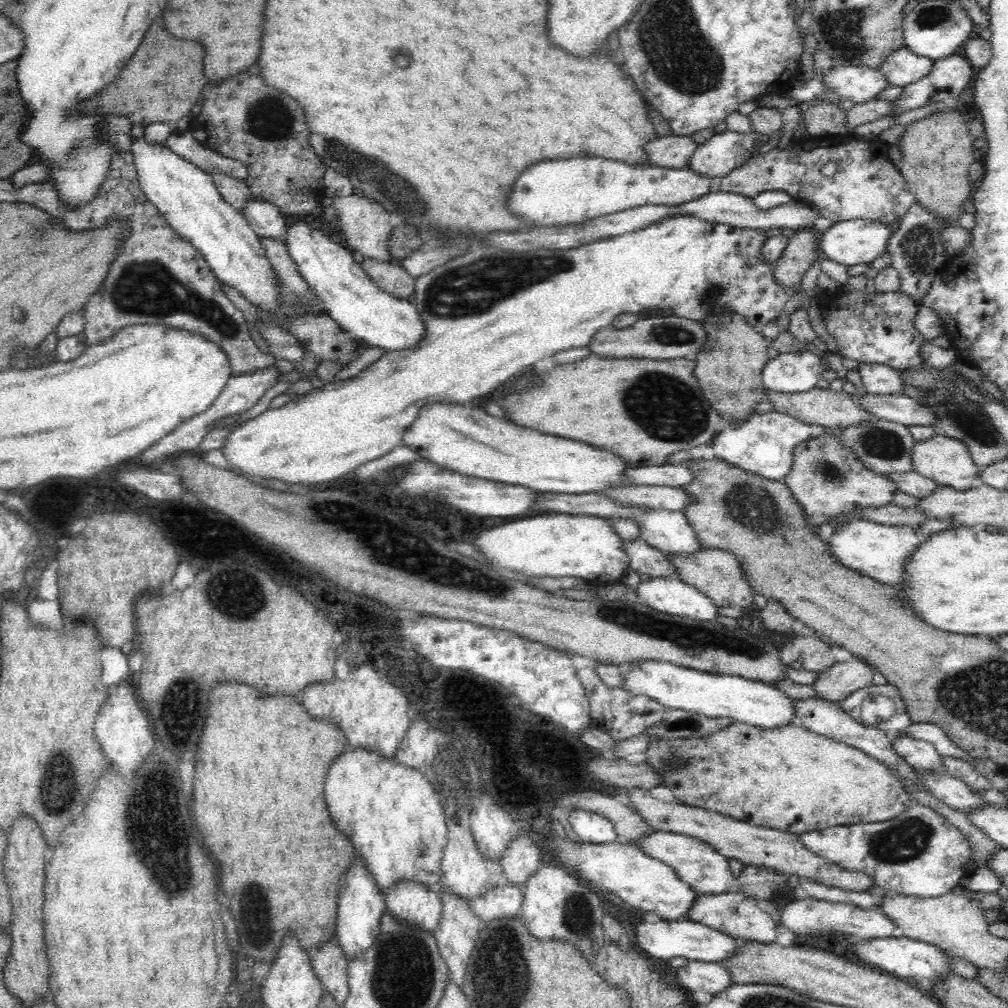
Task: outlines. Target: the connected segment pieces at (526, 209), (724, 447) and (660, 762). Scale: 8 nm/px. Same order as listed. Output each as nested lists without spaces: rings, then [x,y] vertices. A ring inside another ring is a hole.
[[[604,158],[546,160],[536,164],[536,168],[528,168],[528,172],[520,176],[516,192],[512,192],[511,208],[536,226],[578,224],[644,204],[683,205],[719,190],[720,184],[721,177],[704,176],[689,167],[632,166]]]
[[[775,410],[770,414],[756,414],[748,424],[727,424],[710,442],[715,459],[728,465],[751,472],[771,481],[783,481],[794,466],[794,450],[801,442],[824,435],[828,429],[802,423],[798,418],[780,414]]]
[[[738,721],[730,726],[704,738],[652,739],[645,750],[645,761],[661,774],[674,797],[684,798],[680,801],[683,804],[795,835],[836,825],[884,822],[915,804],[883,762],[846,743],[796,724],[774,731]]]

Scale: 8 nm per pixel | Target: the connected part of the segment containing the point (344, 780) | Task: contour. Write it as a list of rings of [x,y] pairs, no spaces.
[[[346,744],[344,752],[340,752],[340,756],[328,768],[324,792],[332,820],[344,828],[352,846],[367,861],[368,869],[376,877],[376,883],[384,894],[394,881],[401,878],[412,878],[412,881],[428,885],[431,890],[439,890],[443,877],[441,860],[447,844],[446,812],[442,810],[438,794],[423,772],[411,765],[401,764],[395,757],[384,756],[382,752]]]

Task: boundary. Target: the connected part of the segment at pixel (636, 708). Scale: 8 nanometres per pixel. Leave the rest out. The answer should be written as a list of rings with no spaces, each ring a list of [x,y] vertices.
[[[591,666],[580,668],[576,672],[585,690],[585,696],[589,700],[590,716],[594,729],[601,730],[609,734],[617,741],[628,740],[633,736],[642,734],[646,728],[662,719],[668,708],[656,702],[645,694],[636,694],[622,687],[608,686],[596,673],[596,669]]]

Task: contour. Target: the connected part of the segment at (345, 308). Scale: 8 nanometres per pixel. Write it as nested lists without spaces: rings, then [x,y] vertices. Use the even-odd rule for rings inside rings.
[[[306,221],[295,222],[287,228],[287,231],[287,239],[284,243],[287,245],[288,252],[294,256],[295,262],[299,265],[299,271],[303,273],[303,277],[309,282],[311,288],[314,288],[315,293],[323,300],[326,313],[346,332],[348,339],[358,341],[367,348],[382,348],[387,353],[412,350],[414,347],[419,347],[419,344],[427,338],[426,324],[416,310],[415,303],[395,297],[378,288],[364,272],[361,263],[356,262],[349,248],[334,243],[320,229],[312,228]]]

